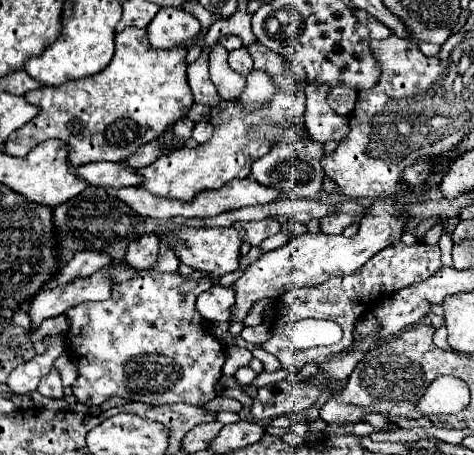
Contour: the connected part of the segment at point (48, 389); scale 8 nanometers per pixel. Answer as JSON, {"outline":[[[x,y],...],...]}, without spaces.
{"outline":[[[52,369],[48,373],[48,377],[44,375],[44,379],[38,385],[38,393],[44,397],[50,397],[50,399],[62,399],[64,397],[64,387],[60,381],[60,373],[56,369]]]}

